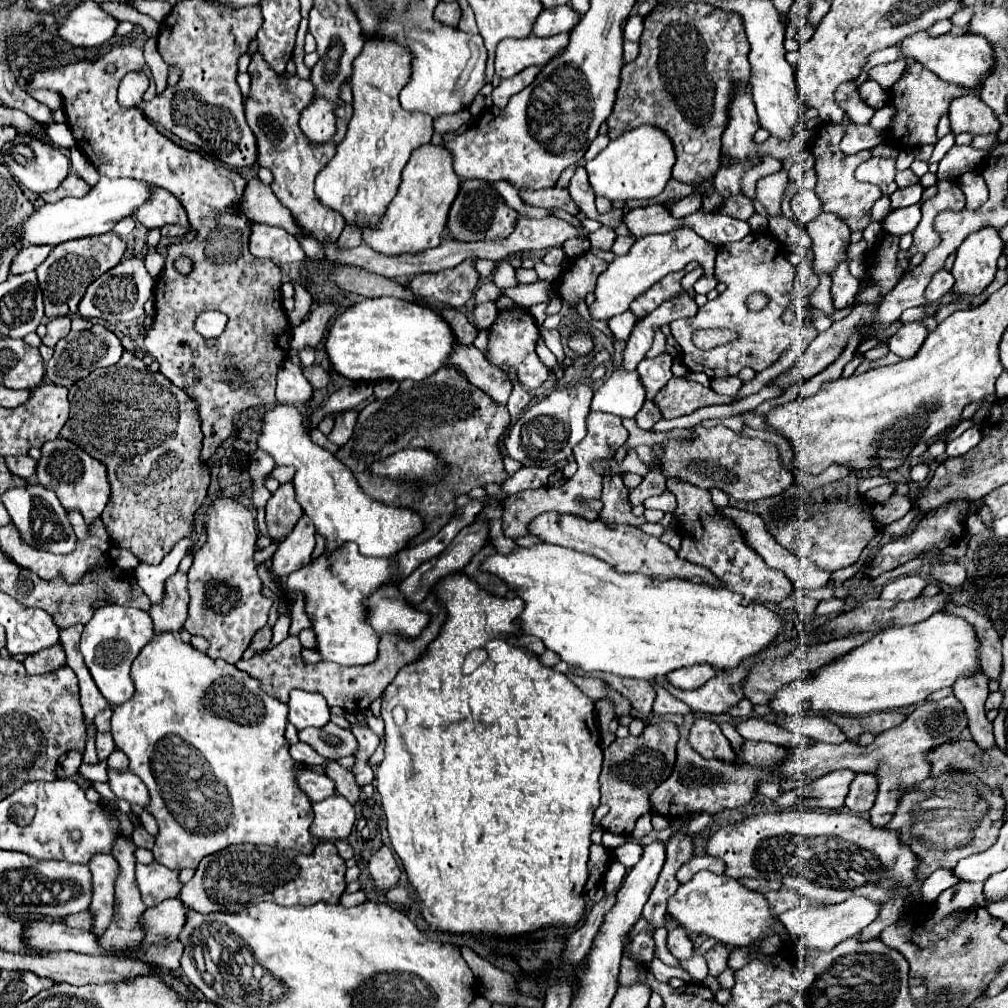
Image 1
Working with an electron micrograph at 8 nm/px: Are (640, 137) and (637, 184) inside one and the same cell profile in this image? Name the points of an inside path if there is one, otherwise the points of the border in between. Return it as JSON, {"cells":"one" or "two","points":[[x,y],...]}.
{"cells":"one","points":[[639,161]]}

